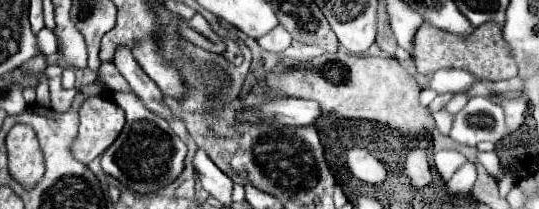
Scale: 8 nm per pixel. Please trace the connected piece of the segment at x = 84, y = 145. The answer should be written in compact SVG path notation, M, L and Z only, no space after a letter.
M103 95L85 99L79 107L79 135L71 147L73 155L87 165L117 139L123 125L125 113L117 103Z

